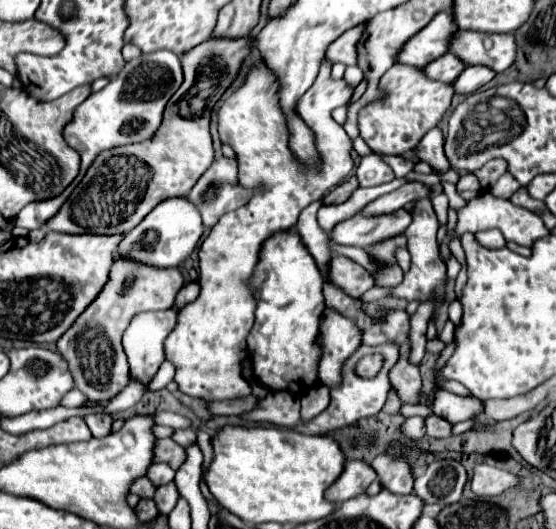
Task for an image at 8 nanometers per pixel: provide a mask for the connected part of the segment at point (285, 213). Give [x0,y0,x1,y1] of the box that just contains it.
[165,60,355,400]

